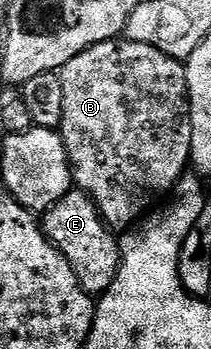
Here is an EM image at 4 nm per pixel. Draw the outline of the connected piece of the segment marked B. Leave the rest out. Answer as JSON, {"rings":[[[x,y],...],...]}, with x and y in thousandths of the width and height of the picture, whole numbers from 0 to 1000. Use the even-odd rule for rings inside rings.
{"rings":[[[559,109],[436,126],[336,166],[280,209],[308,292],[280,375],[327,433],[360,536],[455,573],[507,642],[540,656],[588,656],[673,628],[768,564],[815,553],[900,479],[915,335],[882,186],[697,120]]]}

